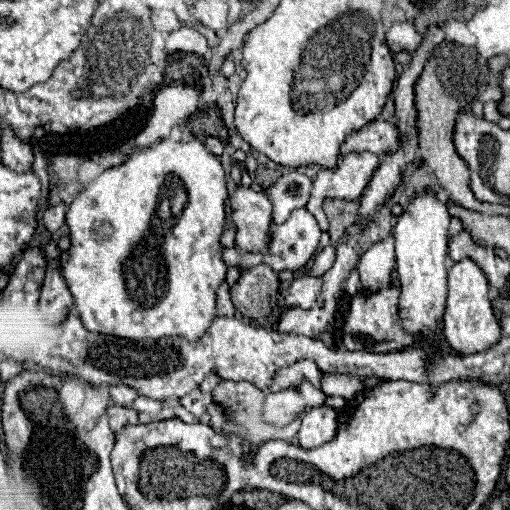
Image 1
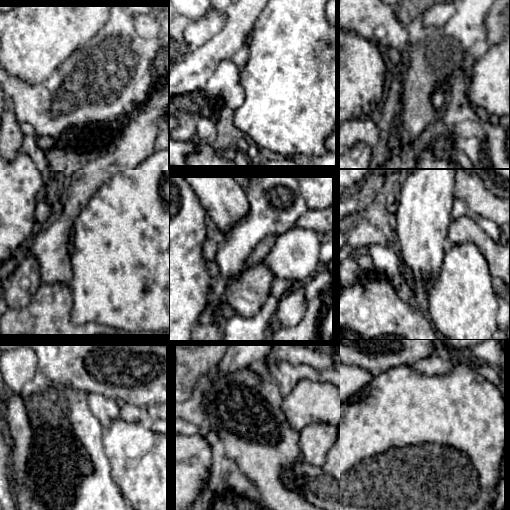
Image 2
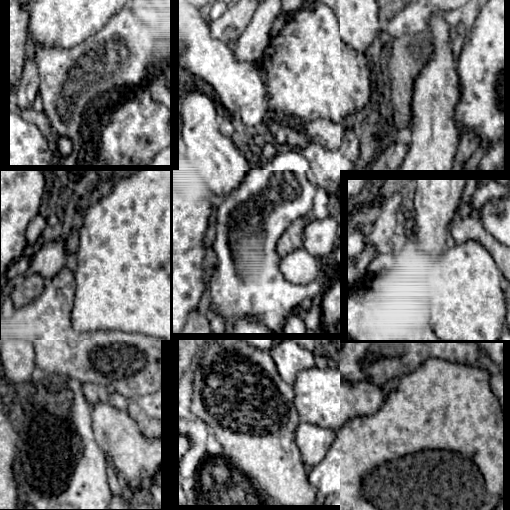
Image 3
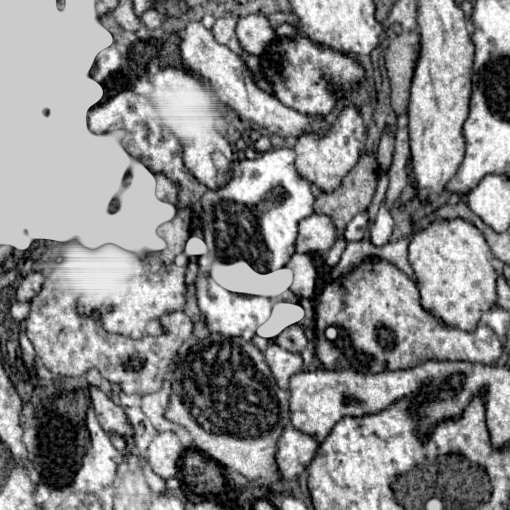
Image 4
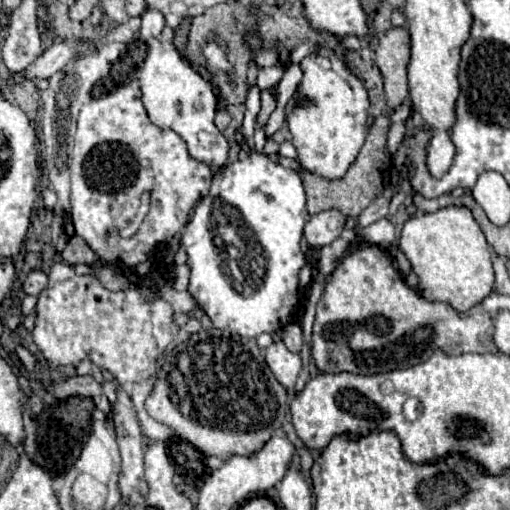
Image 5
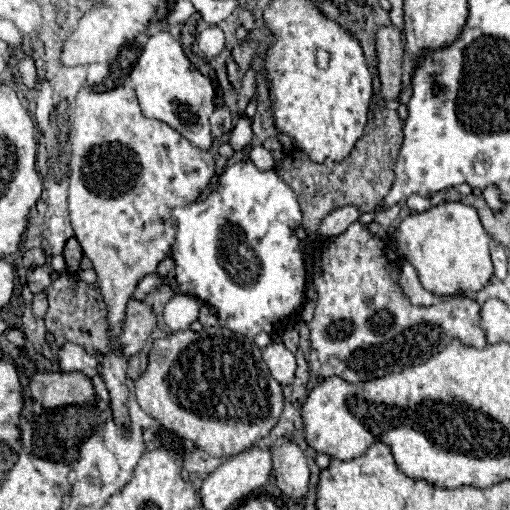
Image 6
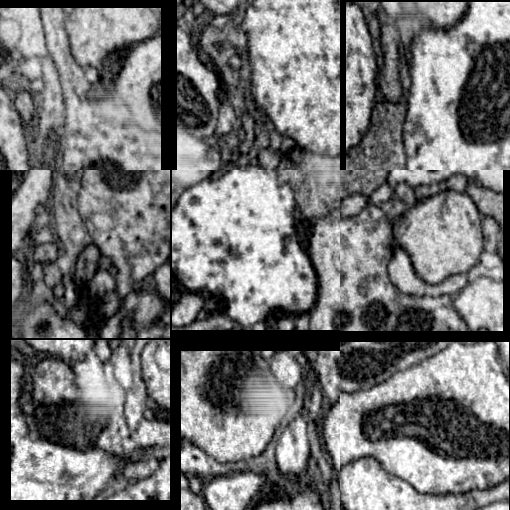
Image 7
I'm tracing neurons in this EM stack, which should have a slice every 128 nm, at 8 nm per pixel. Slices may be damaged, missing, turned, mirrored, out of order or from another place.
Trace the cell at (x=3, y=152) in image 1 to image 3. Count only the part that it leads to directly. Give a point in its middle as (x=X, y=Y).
(x=28, y=88)

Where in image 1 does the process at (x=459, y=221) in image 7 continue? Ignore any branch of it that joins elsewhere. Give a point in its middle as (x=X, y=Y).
(x=469, y=325)

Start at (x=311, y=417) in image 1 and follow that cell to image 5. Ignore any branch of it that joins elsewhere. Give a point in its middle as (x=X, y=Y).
(x=224, y=489)

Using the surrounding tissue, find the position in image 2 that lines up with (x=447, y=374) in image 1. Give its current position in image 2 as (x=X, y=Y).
(x=440, y=373)

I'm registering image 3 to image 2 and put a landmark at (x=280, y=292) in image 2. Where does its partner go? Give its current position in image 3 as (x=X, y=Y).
(x=291, y=278)

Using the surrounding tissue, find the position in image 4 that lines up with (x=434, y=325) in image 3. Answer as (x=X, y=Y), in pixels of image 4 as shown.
(x=426, y=315)

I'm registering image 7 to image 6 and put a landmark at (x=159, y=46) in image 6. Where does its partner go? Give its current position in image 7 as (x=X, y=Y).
(x=150, y=53)

